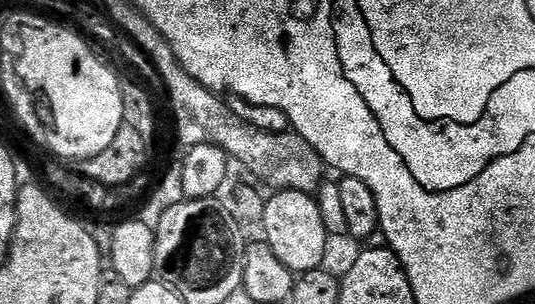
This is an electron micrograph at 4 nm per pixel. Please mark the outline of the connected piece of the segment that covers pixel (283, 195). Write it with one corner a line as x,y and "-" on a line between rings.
285,189
268,196
261,224
262,236
273,255
277,255
277,259
281,259
281,263
285,263
285,267
289,267
292,273
308,273
310,269
320,268
324,264
323,256
327,253
329,234
325,223
321,223
318,200
312,194

